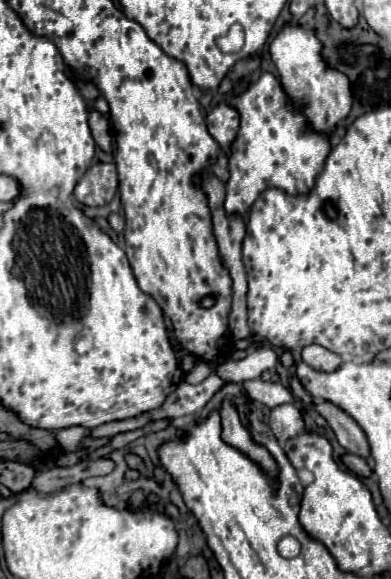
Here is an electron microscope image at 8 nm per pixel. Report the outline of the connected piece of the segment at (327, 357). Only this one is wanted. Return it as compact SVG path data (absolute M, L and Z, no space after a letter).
M309 345L309 347L305 347L303 353L301 353L301 359L303 359L309 367L313 367L313 369L317 369L317 371L325 371L325 373L335 371L335 369L343 363L339 355L331 353L329 349L325 349L325 347L321 347L321 345Z

